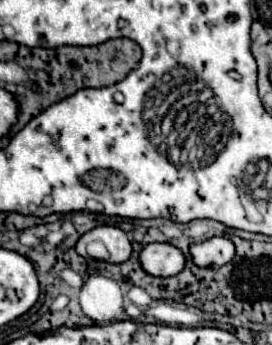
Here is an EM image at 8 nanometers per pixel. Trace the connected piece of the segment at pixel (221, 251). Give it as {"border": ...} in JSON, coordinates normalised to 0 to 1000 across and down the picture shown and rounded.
{"border":[[[779,687],[743,704],[706,704],[699,739],[728,774],[816,774],[853,757],[860,710],[824,687]]]}

